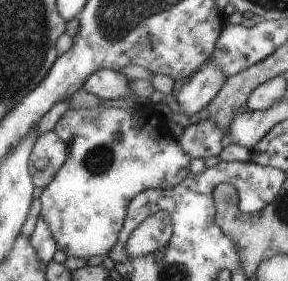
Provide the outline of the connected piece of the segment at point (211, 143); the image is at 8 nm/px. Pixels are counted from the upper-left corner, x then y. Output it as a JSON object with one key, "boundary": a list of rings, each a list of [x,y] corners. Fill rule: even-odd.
{"boundary":[[[210,118],[184,128],[184,132],[176,139],[176,144],[190,156],[196,158],[212,158],[221,152],[220,139],[222,132],[214,126]]]}

